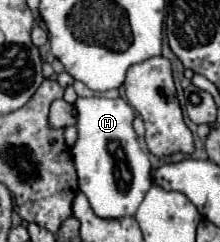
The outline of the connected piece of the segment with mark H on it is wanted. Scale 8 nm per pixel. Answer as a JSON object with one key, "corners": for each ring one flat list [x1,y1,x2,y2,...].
{"corners":[[77,98,77,140,71,148,79,176,79,190,89,198,91,208,103,218,135,214,143,196,151,188,151,164,141,150,133,130,135,112,123,98]]}

